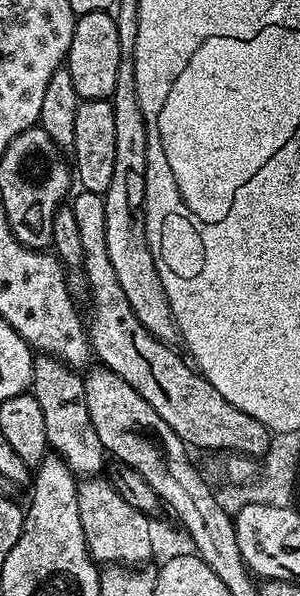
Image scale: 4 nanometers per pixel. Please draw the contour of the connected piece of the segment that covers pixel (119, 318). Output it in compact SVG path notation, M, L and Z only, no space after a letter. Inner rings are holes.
M79 190L77 194L73 196L75 199L72 199L69 206L72 209L72 217L76 217L76 226L80 229L80 245L84 245L81 270L84 272L84 283L88 288L88 299L90 295L88 334L90 350L98 359L97 362L112 373L124 377L124 381L128 381L128 385L132 385L132 389L136 389L136 393L140 393L140 397L144 397L144 401L148 401L148 405L152 405L152 409L156 409L156 413L160 413L160 417L164 417L164 421L172 425L176 437L183 439L187 448L199 447L202 451L218 451L214 453L233 453L251 457L265 456L272 432L263 423L256 421L256 417L248 417L248 413L224 401L224 397L220 397L220 393L212 389L212 385L203 375L195 370L185 358L182 360L173 351L174 347L169 342L157 339L140 323L120 287L119 278L116 277L116 272L112 269L111 258L108 257L103 196L84 190Z

